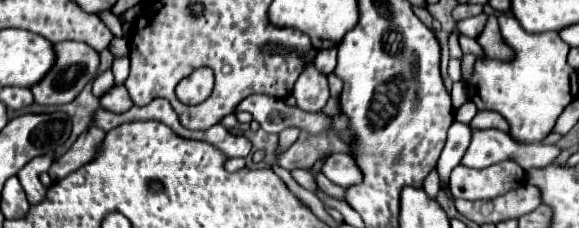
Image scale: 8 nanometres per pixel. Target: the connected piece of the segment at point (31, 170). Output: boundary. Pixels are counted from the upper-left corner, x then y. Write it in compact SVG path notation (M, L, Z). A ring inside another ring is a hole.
M36 156L34 160L30 160L30 162L16 174L18 180L20 180L20 184L22 184L22 188L24 188L26 194L28 194L28 202L30 202L30 204L36 204L38 200L44 198L46 188L42 186L42 182L40 182L38 176L40 176L42 172L48 172L50 164L52 164L52 156Z

